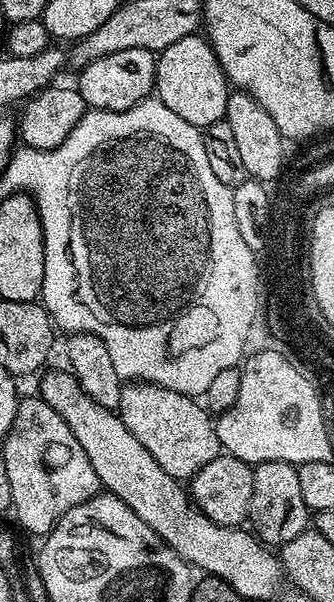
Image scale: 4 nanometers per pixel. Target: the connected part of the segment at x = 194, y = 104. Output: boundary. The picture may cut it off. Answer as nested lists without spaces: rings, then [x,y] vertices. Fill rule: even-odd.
[[[201,33],[184,36],[184,40],[176,40],[176,44],[168,44],[168,48],[160,51],[156,58],[154,88],[159,102],[172,108],[176,116],[188,120],[188,124],[199,128],[225,119],[228,100],[232,93],[232,87],[226,80],[220,60]]]

